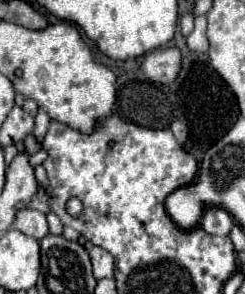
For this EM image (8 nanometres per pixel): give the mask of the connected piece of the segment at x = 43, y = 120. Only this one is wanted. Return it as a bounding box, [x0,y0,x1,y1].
[33,110,51,144]

